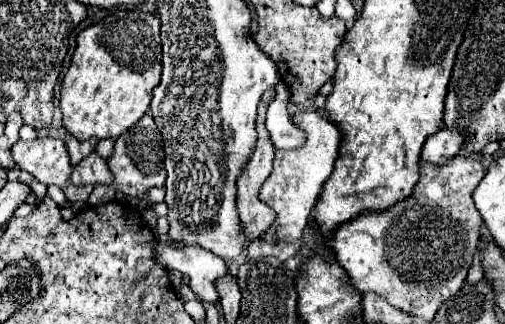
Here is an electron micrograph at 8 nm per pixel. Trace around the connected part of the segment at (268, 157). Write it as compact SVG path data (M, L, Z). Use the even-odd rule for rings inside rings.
M264 97L258 105L258 143L256 143L256 149L254 149L254 155L248 163L248 167L244 169L240 181L238 181L238 197L236 197L236 209L238 209L238 215L240 215L240 221L242 221L242 227L244 227L244 237L260 237L268 225L274 221L274 213L268 205L262 205L260 199L258 199L258 191L262 187L262 181L268 177L268 173L272 171L272 161L274 161L274 149L272 149L272 143L268 141L268 131L264 129L264 119L266 119L266 107L268 107L268 97Z

